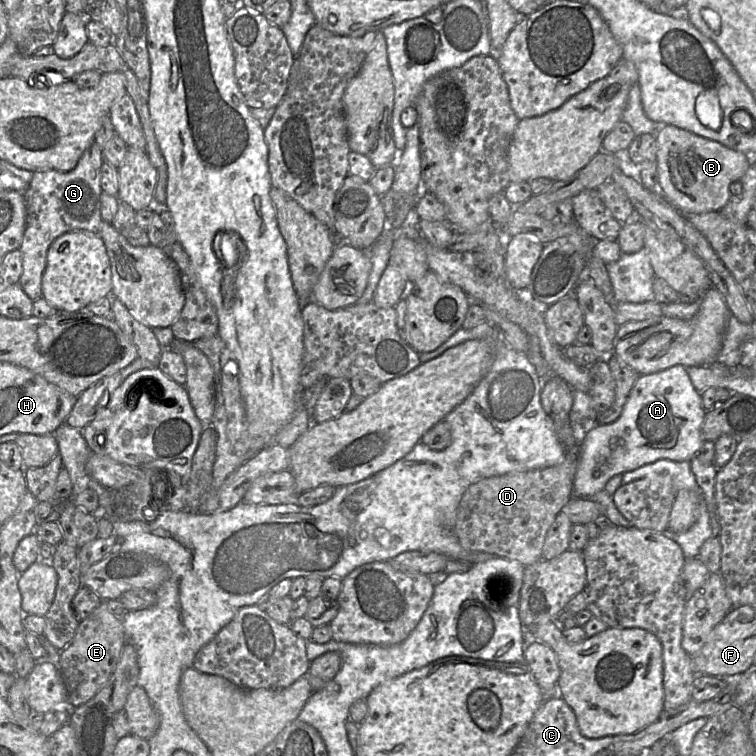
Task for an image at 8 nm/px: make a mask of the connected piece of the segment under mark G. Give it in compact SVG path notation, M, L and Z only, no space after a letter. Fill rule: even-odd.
M93 142L83 152L73 170L33 172L29 186L22 192L26 205L26 225L19 247L22 253L22 273L18 284L32 301L42 296L41 282L47 251L56 238L75 230L99 235L103 222L100 213L100 169L103 161L102 149Z

